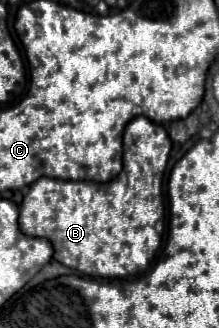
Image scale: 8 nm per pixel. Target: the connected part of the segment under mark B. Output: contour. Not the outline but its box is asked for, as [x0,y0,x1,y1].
[20,116,172,278]

